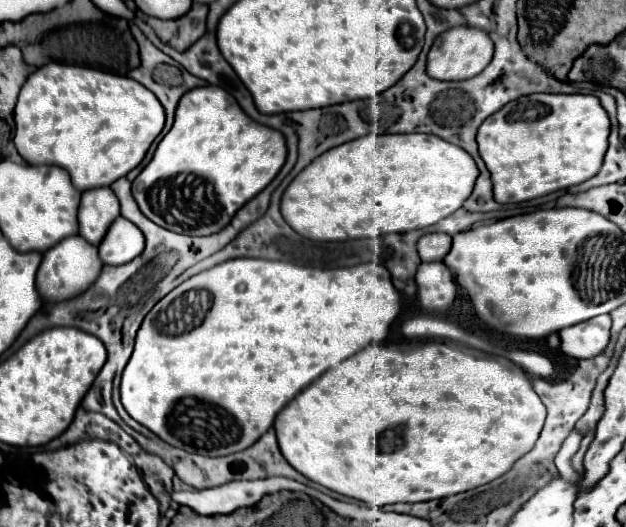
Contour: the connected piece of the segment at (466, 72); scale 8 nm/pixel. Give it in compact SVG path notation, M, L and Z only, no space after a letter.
M453 27L445 33L441 33L429 55L427 55L427 75L439 81L461 81L461 79L471 79L475 75L479 75L493 59L493 41L489 39L489 35L481 29L475 27Z

